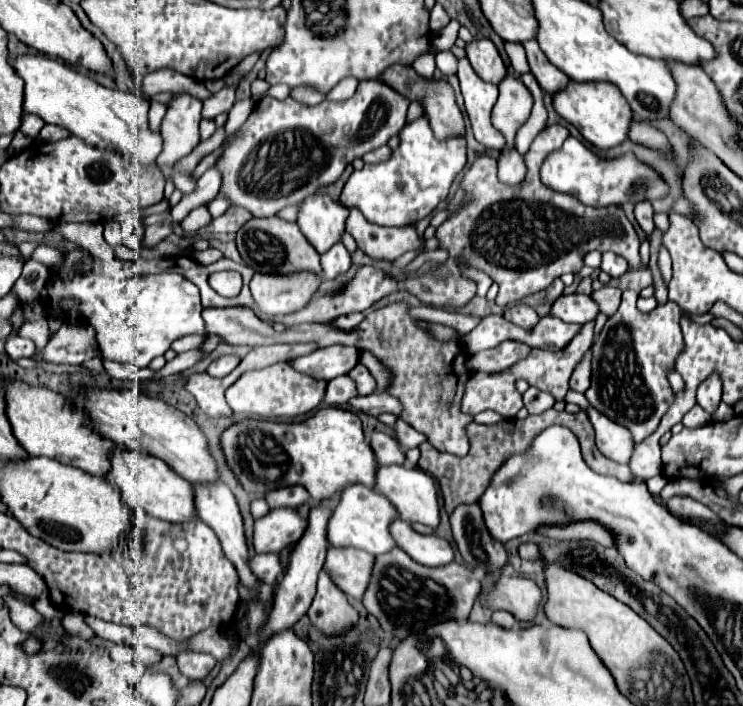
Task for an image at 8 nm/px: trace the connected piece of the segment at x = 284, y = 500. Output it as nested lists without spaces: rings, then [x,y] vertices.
[[[284,487],[284,489],[276,489],[270,491],[266,495],[266,503],[270,509],[276,507],[298,507],[302,503],[306,503],[310,499],[310,495],[306,493],[304,487]]]

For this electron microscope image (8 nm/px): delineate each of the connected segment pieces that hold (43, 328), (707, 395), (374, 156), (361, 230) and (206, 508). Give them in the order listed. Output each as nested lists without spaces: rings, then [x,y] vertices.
[[[40,319],[40,321],[24,321],[24,325],[18,329],[18,335],[32,339],[36,343],[36,349],[40,351],[48,343],[48,335],[50,335],[48,321],[46,319]]]
[[[710,375],[704,383],[700,383],[698,393],[696,393],[696,401],[704,411],[708,411],[712,415],[716,411],[716,407],[720,405],[720,397],[722,397],[720,375]]]
[[[384,145],[374,151],[366,153],[362,159],[366,164],[375,164],[389,159],[391,153],[392,149],[388,145]]]
[[[356,209],[350,211],[346,231],[372,259],[396,261],[406,251],[420,251],[424,245],[424,239],[418,237],[416,223],[408,223],[404,227],[380,227],[368,223]]]
[[[216,481],[216,483],[208,483],[208,487],[196,487],[196,483],[192,483],[194,487],[194,495],[196,495],[196,515],[208,525],[212,527],[212,531],[216,533],[216,537],[220,539],[220,545],[222,545],[222,551],[224,555],[234,563],[234,567],[238,569],[238,575],[240,575],[240,581],[248,587],[254,587],[258,589],[258,599],[270,599],[272,597],[272,587],[270,585],[260,585],[256,587],[256,577],[248,571],[248,547],[246,547],[246,539],[244,539],[244,525],[242,525],[242,515],[238,511],[238,505],[236,505],[236,499],[232,495],[232,491],[222,483],[222,481]]]

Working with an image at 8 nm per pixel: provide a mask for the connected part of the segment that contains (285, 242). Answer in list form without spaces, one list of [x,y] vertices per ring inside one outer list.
[[[252,217],[250,221],[246,221],[236,233],[236,247],[242,261],[246,265],[252,265],[252,269],[260,273],[294,273],[300,269],[314,273],[322,271],[318,251],[308,243],[298,225],[288,223],[280,217],[268,217],[268,219]]]

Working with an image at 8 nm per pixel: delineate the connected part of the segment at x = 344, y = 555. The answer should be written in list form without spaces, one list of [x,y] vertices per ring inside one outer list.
[[[328,545],[328,555],[324,563],[324,571],[332,575],[332,581],[354,599],[362,599],[370,573],[372,573],[374,557],[366,551],[354,547],[332,547]]]

